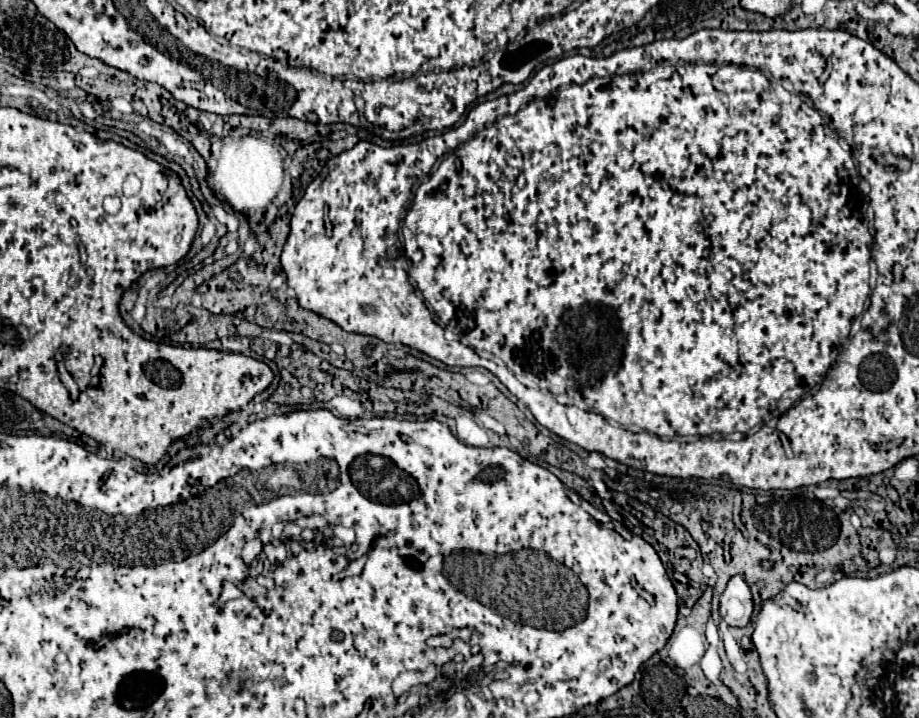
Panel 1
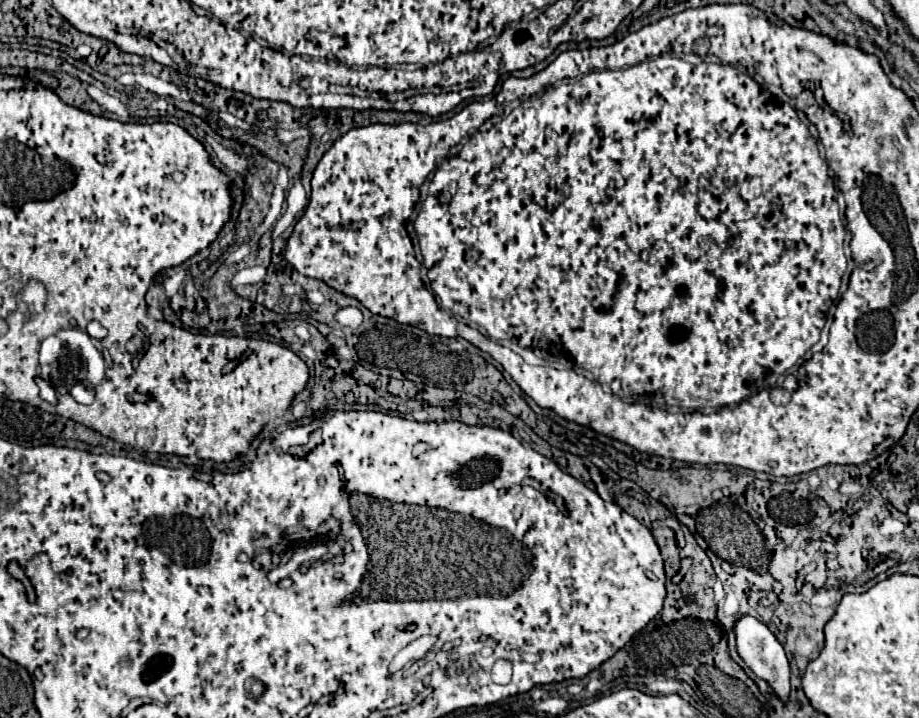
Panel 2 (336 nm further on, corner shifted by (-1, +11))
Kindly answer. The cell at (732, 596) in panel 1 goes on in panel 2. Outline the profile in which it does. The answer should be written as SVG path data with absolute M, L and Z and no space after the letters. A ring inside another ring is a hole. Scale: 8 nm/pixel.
M743 616L737 622L735 632L741 658L785 700L789 694L789 662L781 642L761 620L753 616Z

